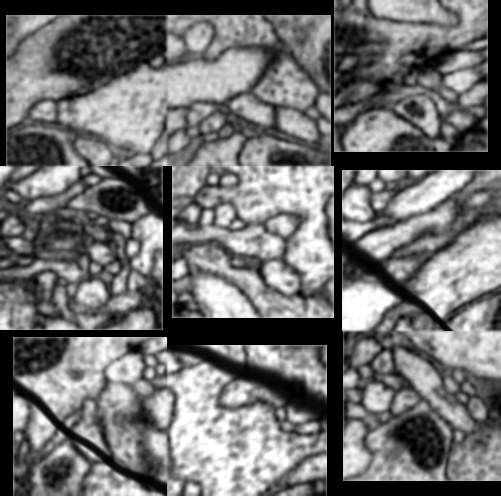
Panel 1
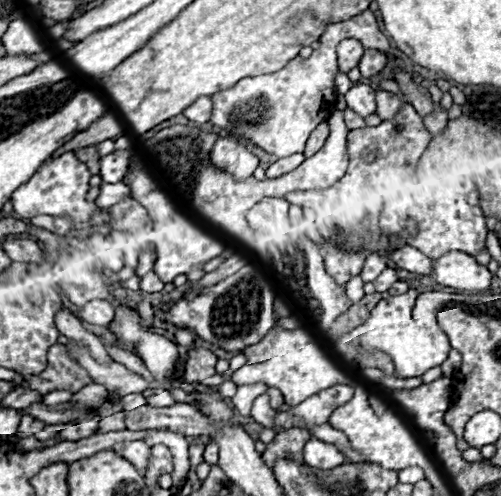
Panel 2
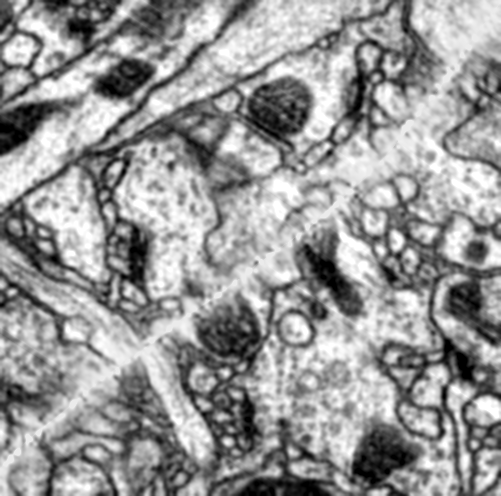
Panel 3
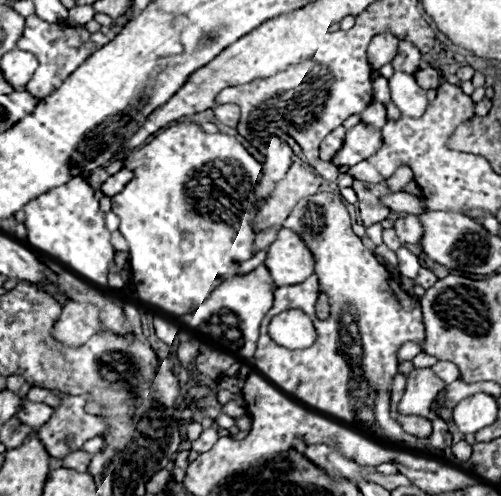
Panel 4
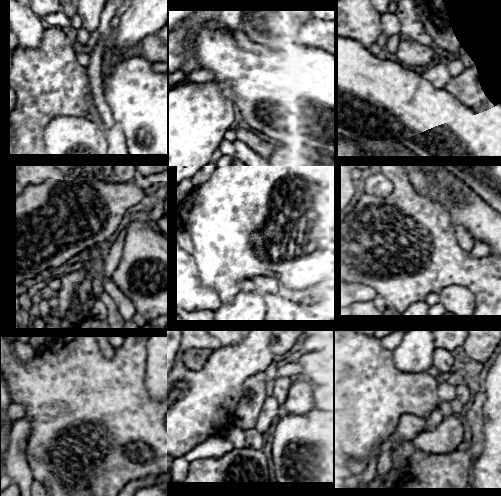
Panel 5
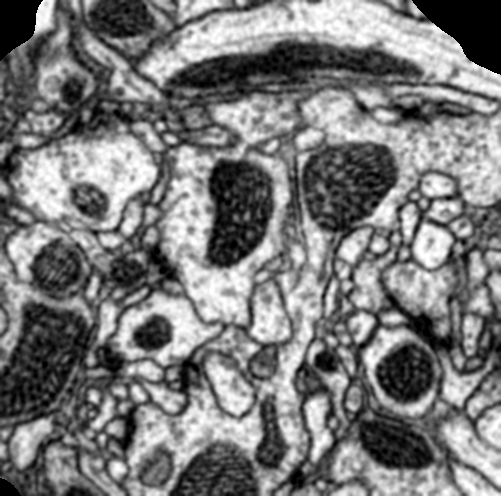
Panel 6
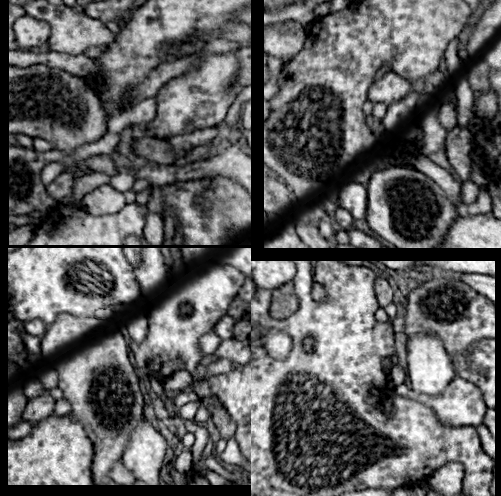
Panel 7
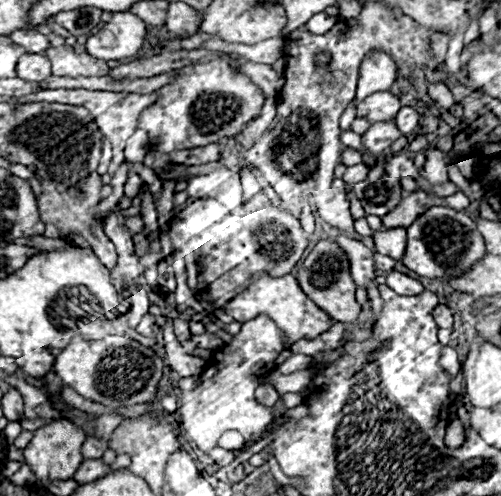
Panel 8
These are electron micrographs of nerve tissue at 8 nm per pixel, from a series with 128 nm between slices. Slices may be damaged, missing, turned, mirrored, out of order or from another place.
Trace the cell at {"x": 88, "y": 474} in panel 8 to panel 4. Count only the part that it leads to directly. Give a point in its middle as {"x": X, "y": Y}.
{"x": 66, "y": 433}

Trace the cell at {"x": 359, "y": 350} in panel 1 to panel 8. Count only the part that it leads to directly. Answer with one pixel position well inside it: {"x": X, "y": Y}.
{"x": 383, "y": 106}

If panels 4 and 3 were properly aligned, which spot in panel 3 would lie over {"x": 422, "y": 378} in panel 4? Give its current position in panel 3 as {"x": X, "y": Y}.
{"x": 426, "y": 376}

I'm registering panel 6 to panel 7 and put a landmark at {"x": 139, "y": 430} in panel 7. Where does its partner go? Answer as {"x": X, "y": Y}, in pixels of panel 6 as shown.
{"x": 48, "y": 401}

